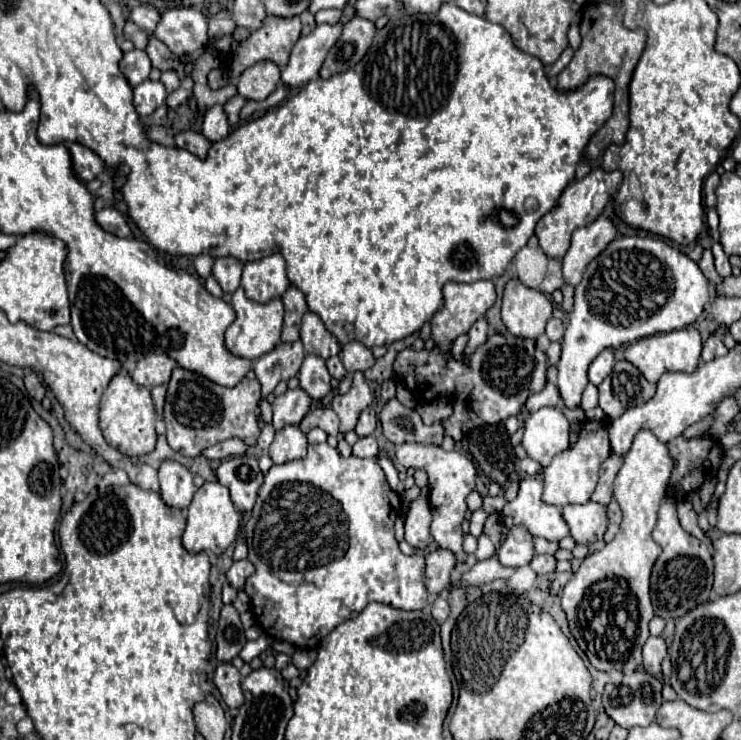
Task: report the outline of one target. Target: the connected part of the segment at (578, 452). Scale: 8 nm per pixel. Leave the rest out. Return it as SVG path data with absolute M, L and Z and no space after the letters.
M584 422L574 448L560 452L544 470L544 496L546 504L566 506L566 504L586 504L596 488L600 464L610 456L608 426L606 422Z

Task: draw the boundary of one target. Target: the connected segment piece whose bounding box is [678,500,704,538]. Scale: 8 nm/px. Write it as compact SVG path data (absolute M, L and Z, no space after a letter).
M684 500L684 502L678 504L678 518L680 518L680 524L682 524L682 528L686 532L694 534L696 538L704 538L704 532L696 524L696 512L694 512L694 508L692 508L690 502Z

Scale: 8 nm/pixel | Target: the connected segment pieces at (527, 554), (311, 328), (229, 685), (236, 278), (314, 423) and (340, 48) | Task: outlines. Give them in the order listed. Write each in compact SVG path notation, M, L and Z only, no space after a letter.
M512 526L498 550L498 560L504 566L528 566L534 558L532 534L524 526Z
M314 312L304 314L300 340L304 342L308 354L318 354L322 358L337 355L341 350L337 338L326 330L324 322Z
M222 662L218 664L216 672L214 672L214 684L222 694L222 700L226 702L228 708L240 708L244 702L244 694L242 694L242 676L240 672L228 664Z
M232 256L216 258L212 266L212 276L218 280L224 292L234 292L240 286L240 276L242 276L242 262Z
M314 408L300 422L300 430L304 434L308 434L312 428L322 428L326 434L338 436L338 432L340 432L338 424L340 424L338 416L336 416L336 412L332 408Z
M360 16L348 20L346 28L338 38L338 44L328 52L320 68L320 76L328 78L336 72L346 72L348 68L356 66L362 60L362 56L368 52L374 34L376 34L374 22L364 20Z

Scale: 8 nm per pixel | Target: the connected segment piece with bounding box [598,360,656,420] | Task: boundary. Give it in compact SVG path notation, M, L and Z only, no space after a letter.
M622 360L616 362L610 376L598 386L600 390L600 408L608 418L622 416L628 408L640 406L652 398L656 386L650 384L636 366Z

